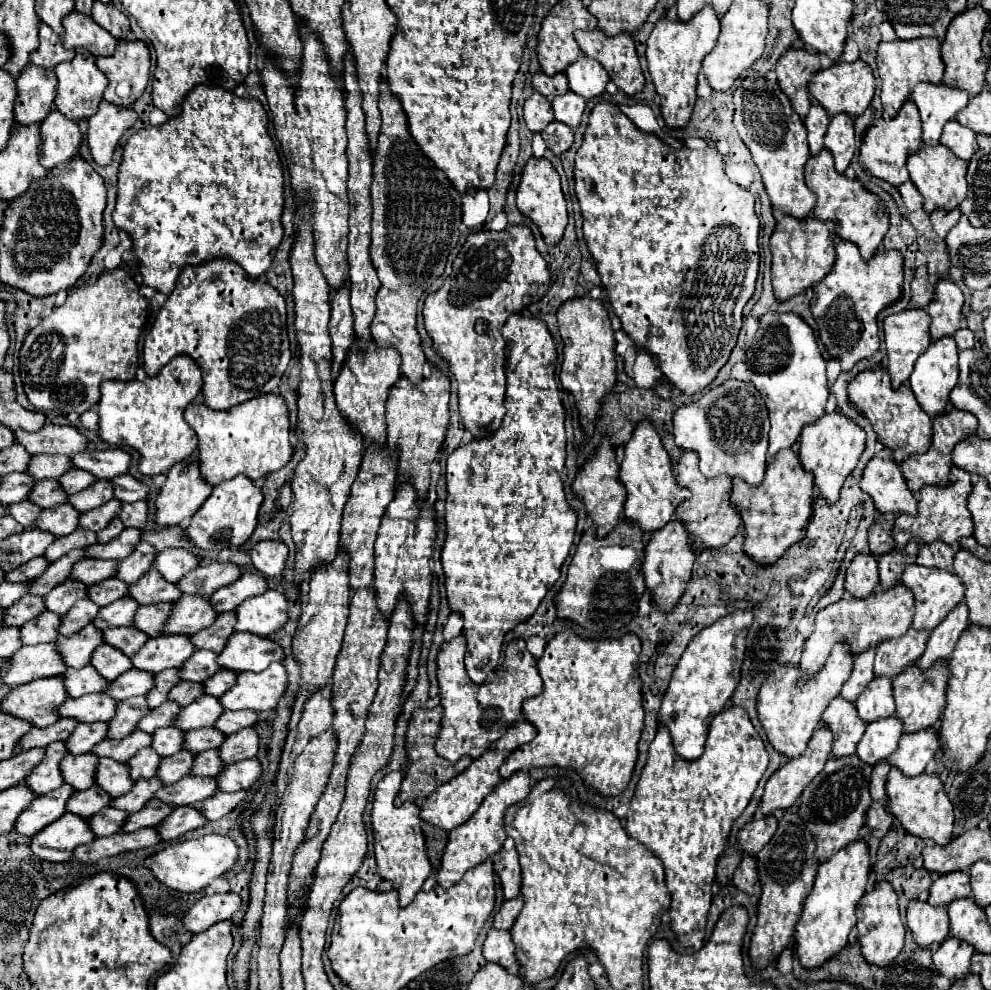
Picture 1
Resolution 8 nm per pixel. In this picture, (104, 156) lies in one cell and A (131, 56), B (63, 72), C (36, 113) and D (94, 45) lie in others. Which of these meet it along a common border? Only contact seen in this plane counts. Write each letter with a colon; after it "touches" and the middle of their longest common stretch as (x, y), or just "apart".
A: touches (116, 104)
B: touches (97, 110)
C: apart
D: apart

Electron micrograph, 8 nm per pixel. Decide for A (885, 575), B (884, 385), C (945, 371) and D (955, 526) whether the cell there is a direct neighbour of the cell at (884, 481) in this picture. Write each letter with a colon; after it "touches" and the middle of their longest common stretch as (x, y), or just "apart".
A: apart
B: touches (891, 455)
C: apart
D: touches (916, 509)

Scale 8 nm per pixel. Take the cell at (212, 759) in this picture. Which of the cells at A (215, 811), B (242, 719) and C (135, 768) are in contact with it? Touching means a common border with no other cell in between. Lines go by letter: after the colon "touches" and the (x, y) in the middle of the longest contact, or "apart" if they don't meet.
A: apart
B: apart
C: apart

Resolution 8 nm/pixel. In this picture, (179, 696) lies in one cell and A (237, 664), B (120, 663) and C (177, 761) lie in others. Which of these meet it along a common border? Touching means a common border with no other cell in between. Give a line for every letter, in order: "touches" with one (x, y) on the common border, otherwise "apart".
A: apart
B: apart
C: apart

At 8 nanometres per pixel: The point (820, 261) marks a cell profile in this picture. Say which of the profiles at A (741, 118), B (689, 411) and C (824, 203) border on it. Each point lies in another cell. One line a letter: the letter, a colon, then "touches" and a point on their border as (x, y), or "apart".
A: touches (797, 218)
B: apart
C: touches (827, 221)

